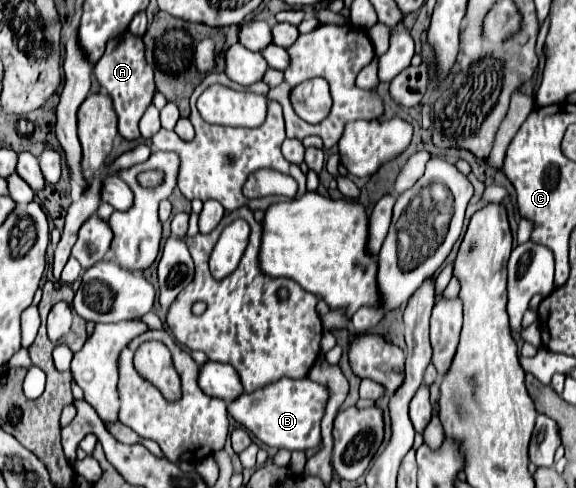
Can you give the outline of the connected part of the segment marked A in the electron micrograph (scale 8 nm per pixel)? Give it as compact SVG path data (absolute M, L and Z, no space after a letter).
M130 31L124 33L122 37L110 41L106 45L104 55L100 57L100 61L94 65L94 73L98 83L102 85L102 89L108 91L108 95L114 101L114 109L118 115L118 131L126 141L136 141L140 139L140 131L138 131L138 121L144 115L144 111L148 109L148 105L152 103L154 97L154 71L150 69L150 65L144 59L144 45L140 37L134 37Z

